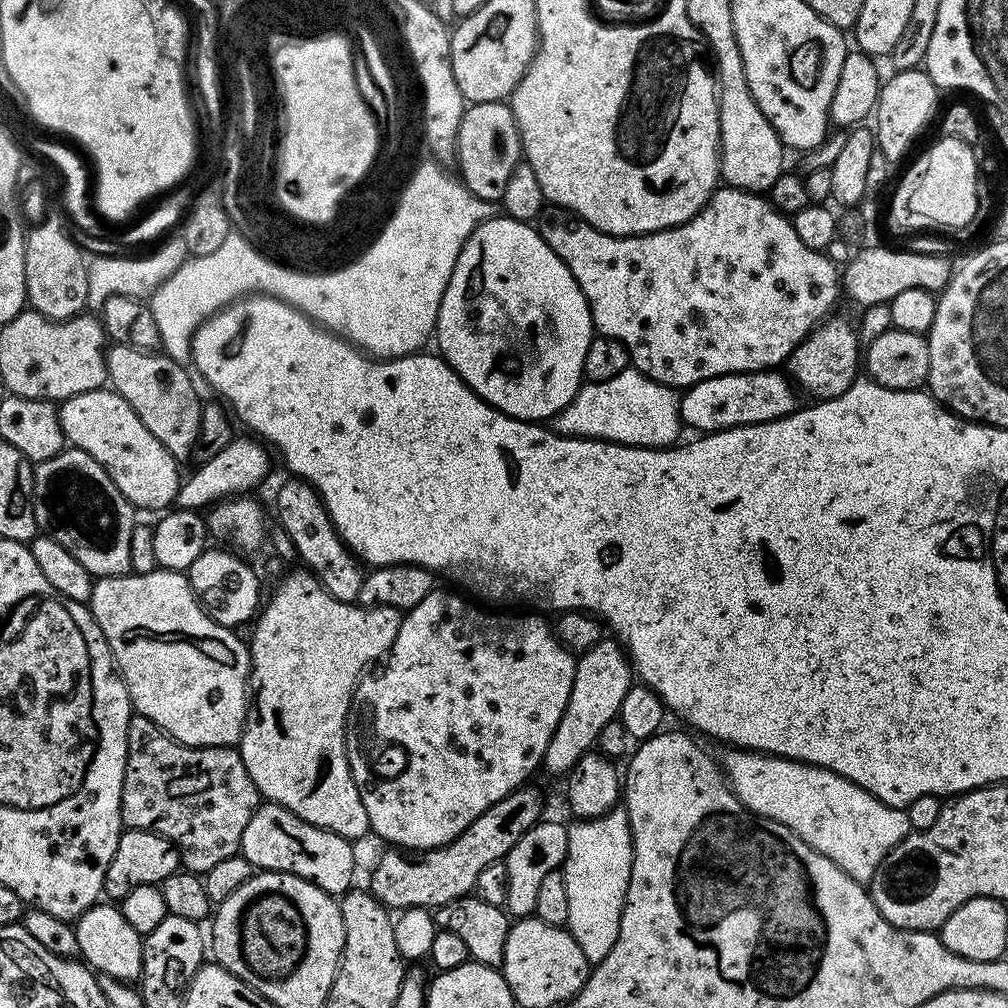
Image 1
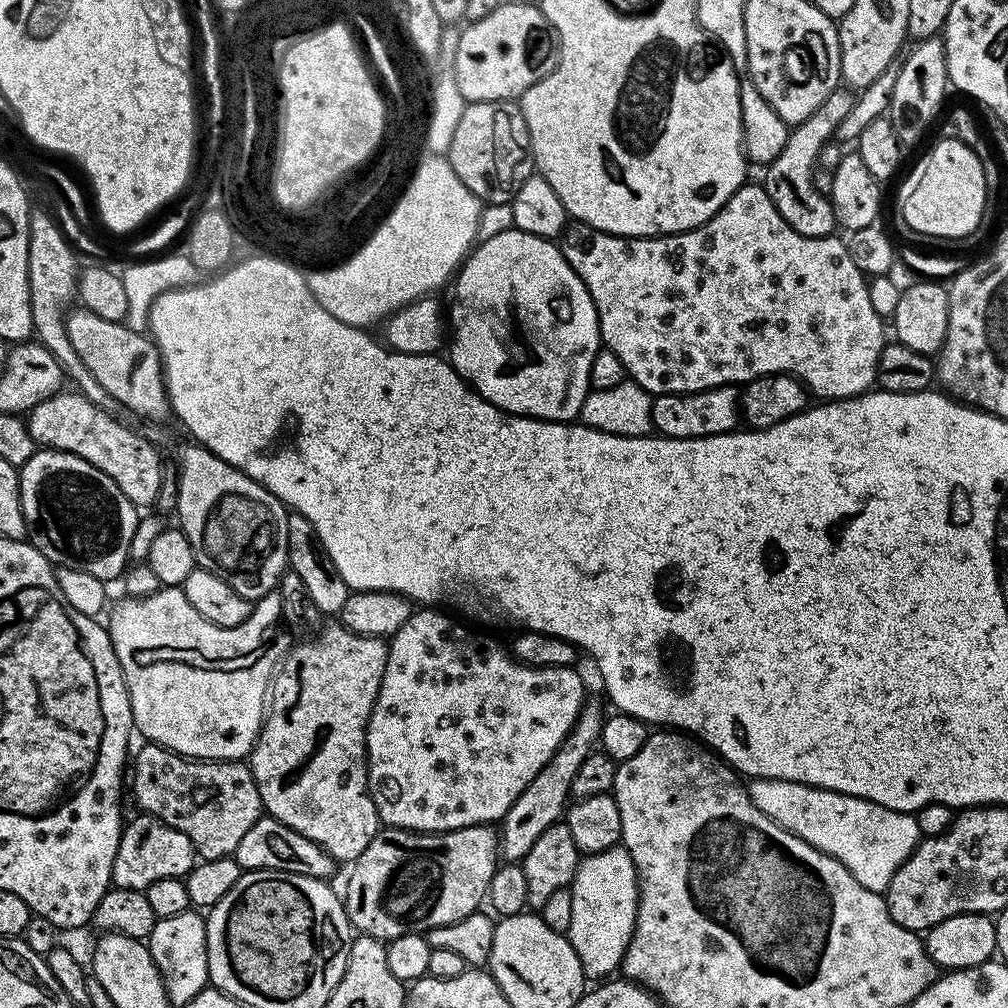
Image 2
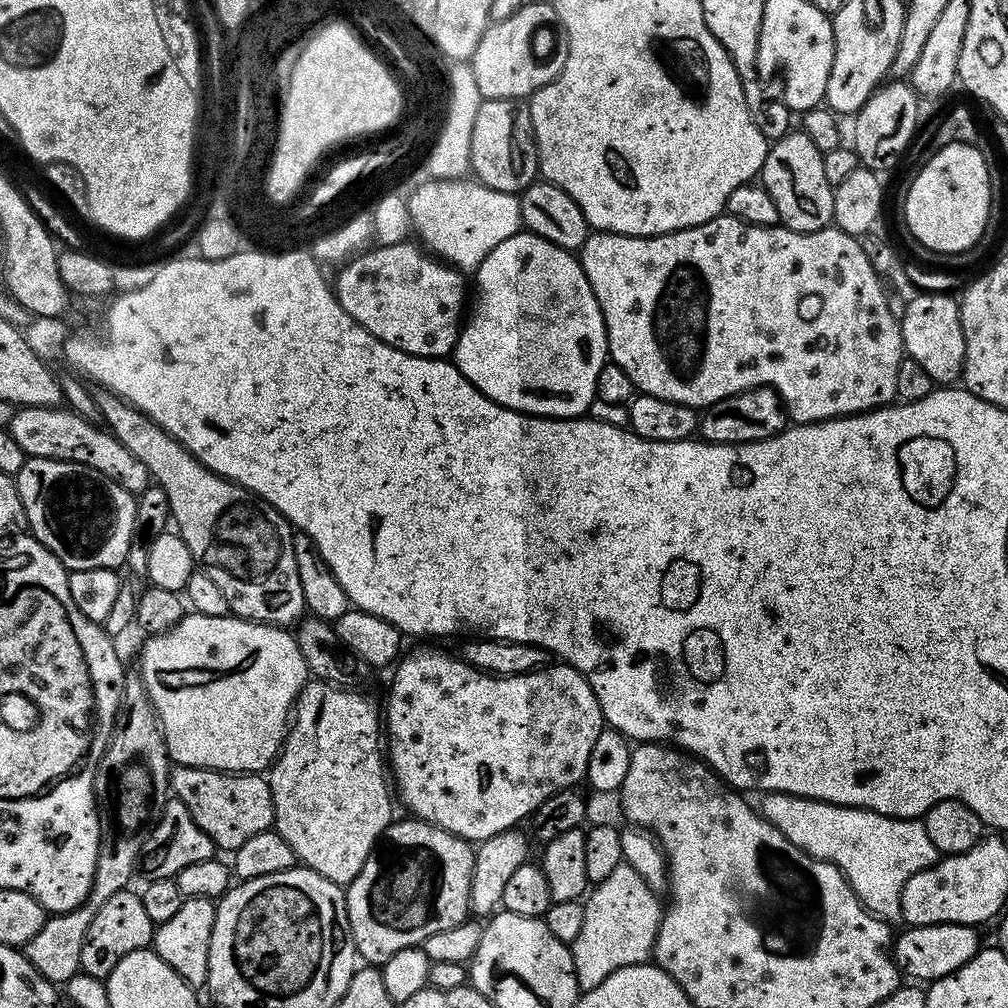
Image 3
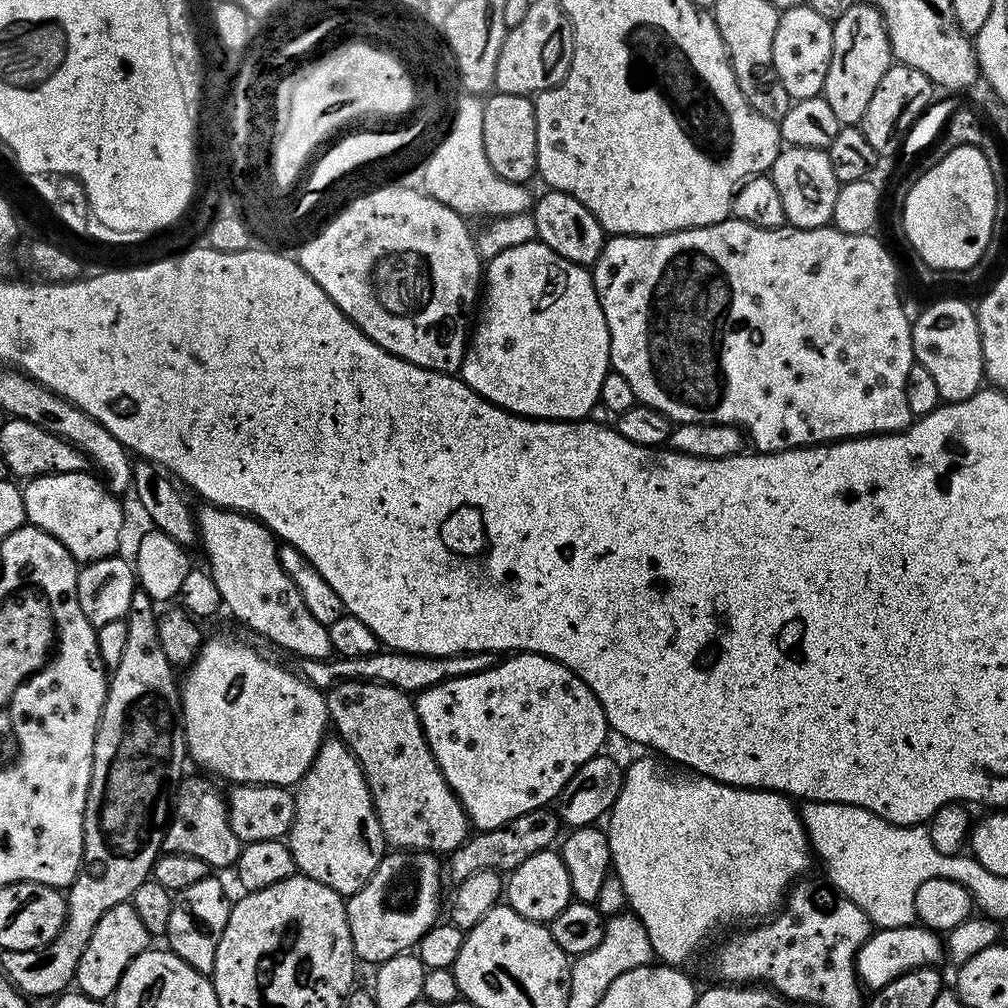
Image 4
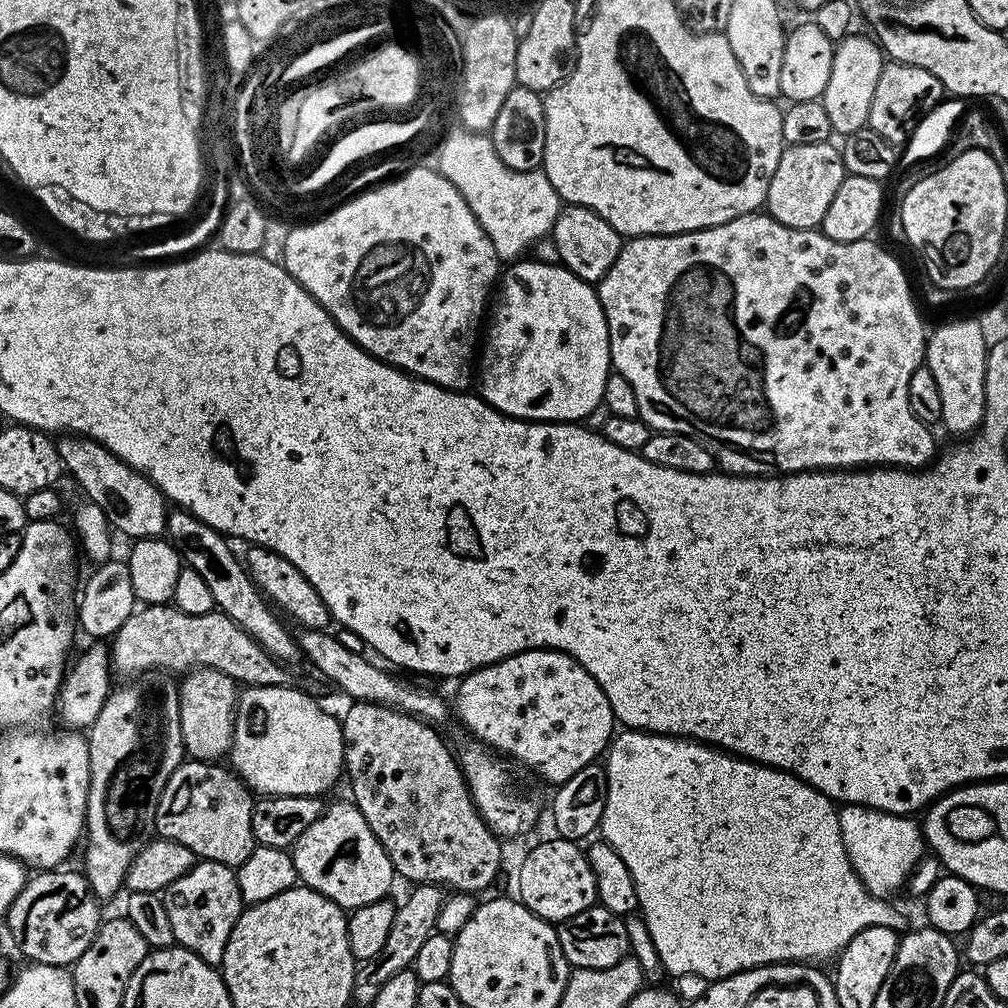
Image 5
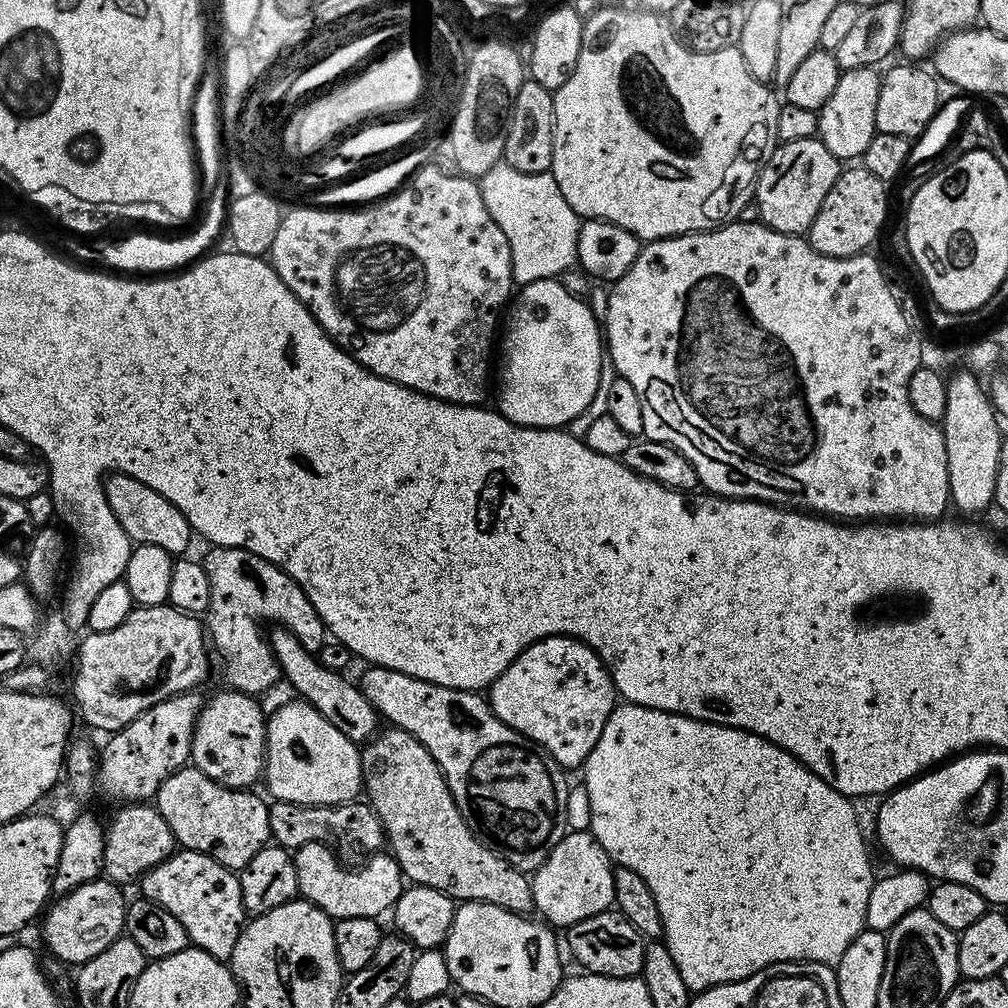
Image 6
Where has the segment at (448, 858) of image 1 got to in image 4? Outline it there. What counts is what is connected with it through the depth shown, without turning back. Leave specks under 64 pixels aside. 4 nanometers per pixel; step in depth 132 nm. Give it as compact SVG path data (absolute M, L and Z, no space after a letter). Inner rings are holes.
M388 850L378 862L378 870L370 874L366 886L353 896L347 897L344 909L350 926L352 949L356 951L357 961L364 960L369 966L382 963L394 954L415 949L421 938L438 922L440 912L440 876L442 880L442 860L434 852L414 852L411 850Z

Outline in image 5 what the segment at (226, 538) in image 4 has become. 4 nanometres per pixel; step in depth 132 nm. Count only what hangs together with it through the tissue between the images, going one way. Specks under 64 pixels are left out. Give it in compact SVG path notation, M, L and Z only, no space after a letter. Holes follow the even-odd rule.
M304 630L299 633L298 643L305 661L309 660L326 679L332 684L337 684L346 695L352 696L353 701L365 700L381 704L387 708L396 708L399 712L405 712L416 716L425 722L437 722L450 716L450 708L444 705L440 696L427 692L424 688L415 688L396 676L387 672L387 667L379 668L367 660L367 655L345 650L335 638L335 635L328 630Z

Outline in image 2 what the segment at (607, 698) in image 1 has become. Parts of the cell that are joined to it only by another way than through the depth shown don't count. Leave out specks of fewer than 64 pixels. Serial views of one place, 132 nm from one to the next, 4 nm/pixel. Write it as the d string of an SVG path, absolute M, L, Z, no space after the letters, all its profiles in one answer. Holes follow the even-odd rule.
M592 702L585 703L570 734L566 734L562 746L554 754L554 758L550 758L550 762L546 762L546 766L542 766L542 770L538 770L534 782L530 782L530 786L526 786L526 790L522 790L522 794L518 794L514 806L510 806L510 810L504 815L498 828L500 854L505 861L523 861L524 856L530 854L530 846L534 846L534 842L538 842L538 837L544 831L550 830L550 826L557 824L565 815L572 796L574 774L578 774L578 766L582 766L582 762L586 762L588 755L597 747L605 719L606 712L603 712L598 705L592 704Z

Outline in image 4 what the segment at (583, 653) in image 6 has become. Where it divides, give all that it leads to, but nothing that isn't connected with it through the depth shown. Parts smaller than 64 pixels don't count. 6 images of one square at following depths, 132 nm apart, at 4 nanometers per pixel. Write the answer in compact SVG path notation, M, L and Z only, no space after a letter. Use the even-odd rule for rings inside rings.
M536 652L509 655L507 658L501 659L495 668L488 668L478 674L470 674L466 678L447 680L438 686L430 686L425 692L415 693L414 699L424 737L450 786L450 790L454 790L458 802L463 806L464 812L468 816L469 825L481 832L489 832L495 828L506 826L514 818L518 818L522 814L530 814L530 810L549 807L559 797L567 783L574 778L575 772L584 763L595 758L603 749L600 747L603 746L604 739L610 736L608 719L598 698L590 690L590 686L586 686L586 682L582 682L582 678L575 676L564 664L560 664L557 660L551 660L549 656L540 656Z

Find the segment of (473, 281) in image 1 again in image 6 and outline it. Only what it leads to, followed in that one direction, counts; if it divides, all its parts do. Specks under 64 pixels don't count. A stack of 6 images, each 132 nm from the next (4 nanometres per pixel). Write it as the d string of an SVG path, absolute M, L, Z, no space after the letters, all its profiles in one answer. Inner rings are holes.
M553 278L523 285L515 293L507 309L506 323L502 328L504 345L501 348L499 345L498 348L498 364L500 360L498 411L510 422L522 424L525 428L563 429L591 406L592 399L595 396L597 399L602 388L600 367L606 364L606 348L602 343L601 321L597 313L595 316L588 309L586 301L579 300L566 285L559 284L560 282L559 279Z

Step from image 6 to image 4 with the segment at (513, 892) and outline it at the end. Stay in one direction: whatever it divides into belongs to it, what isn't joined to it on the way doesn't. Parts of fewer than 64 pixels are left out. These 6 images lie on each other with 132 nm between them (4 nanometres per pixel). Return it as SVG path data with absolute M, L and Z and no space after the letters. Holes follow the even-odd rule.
M343 680L340 684L335 684L334 687L327 689L324 701L328 707L328 719L331 727L336 727L335 735L340 741L348 747L349 752L354 754L356 761L362 766L364 777L368 783L368 789L372 795L372 809L376 812L376 817L380 823L380 829L384 835L385 845L391 846L396 850L411 850L414 852L434 852L437 854L450 854L458 846L462 846L464 841L470 835L470 825L468 816L464 812L463 806L458 802L458 798L454 794L454 790L450 790L450 786L446 782L446 778L442 774L442 770L438 766L438 762L434 758L434 754L430 750L430 746L424 737L424 731L420 725L420 719L416 713L415 699L409 693L398 690L394 686L386 686L378 684L370 680Z

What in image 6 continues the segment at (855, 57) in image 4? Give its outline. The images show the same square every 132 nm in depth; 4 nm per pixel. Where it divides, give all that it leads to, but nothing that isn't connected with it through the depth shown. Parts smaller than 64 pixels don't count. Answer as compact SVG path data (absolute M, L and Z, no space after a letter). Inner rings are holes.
M875 67L843 69L834 94L818 109L818 138L841 162L852 162L863 156L877 134L874 109L878 107L880 78L881 73Z

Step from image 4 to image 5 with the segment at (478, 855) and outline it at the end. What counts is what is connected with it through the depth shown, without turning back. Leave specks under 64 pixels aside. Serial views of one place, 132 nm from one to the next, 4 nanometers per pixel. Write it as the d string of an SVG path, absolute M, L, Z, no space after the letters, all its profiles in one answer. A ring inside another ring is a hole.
M417 884L411 890L413 892L404 901L399 901L390 934L386 934L386 942L382 942L382 950L378 950L373 960L365 960L357 967L352 987L352 1000L355 1003L372 1005L374 998L378 998L378 990L382 990L382 986L386 986L394 974L411 969L414 958L418 958L418 949L436 931L440 907L446 899L445 889L438 884Z

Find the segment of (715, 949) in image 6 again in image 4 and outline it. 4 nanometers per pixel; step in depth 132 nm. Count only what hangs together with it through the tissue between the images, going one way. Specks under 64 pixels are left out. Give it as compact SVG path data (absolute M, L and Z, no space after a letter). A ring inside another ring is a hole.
M636 760L632 765L627 765L620 793L606 816L614 875L622 882L631 915L637 916L642 926L646 926L646 938L650 938L653 957L665 966L684 966L723 924L728 924L731 920L760 922L771 917L783 905L792 885L807 873L804 871L807 870L808 863L813 863L814 860L808 843L808 831L804 829L804 821L800 819L797 805L784 793L769 792L767 788L735 788L699 774L688 776L663 776L654 761Z

